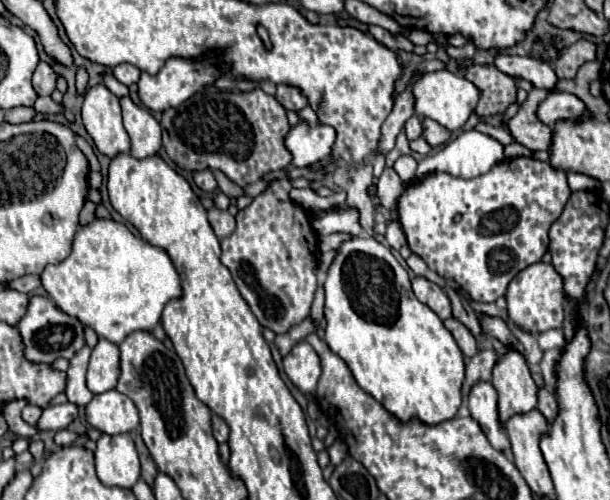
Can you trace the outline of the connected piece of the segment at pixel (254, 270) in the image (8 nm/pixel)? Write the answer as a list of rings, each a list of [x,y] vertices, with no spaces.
[[[287,176],[269,182],[269,186],[259,196],[255,196],[247,208],[237,212],[237,226],[233,234],[221,240],[221,262],[229,268],[243,300],[259,324],[273,330],[275,334],[285,334],[309,316],[309,308],[317,290],[317,234],[305,210],[291,202],[289,190],[291,180]]]

